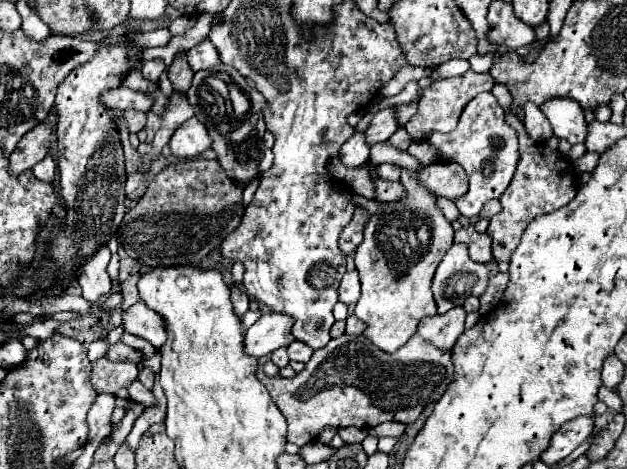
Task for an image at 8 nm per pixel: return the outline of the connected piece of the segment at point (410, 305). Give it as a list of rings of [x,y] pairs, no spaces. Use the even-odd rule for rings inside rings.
[[[403,169],[401,183],[407,189],[405,199],[385,203],[381,211],[369,219],[365,227],[365,239],[355,251],[355,265],[361,279],[361,297],[355,305],[355,315],[367,325],[363,335],[385,353],[395,353],[399,347],[403,347],[415,335],[417,323],[423,317],[431,317],[437,313],[437,305],[431,293],[431,279],[439,261],[453,245],[453,233],[455,233],[451,223],[435,207],[435,195],[417,183],[413,171]]]

